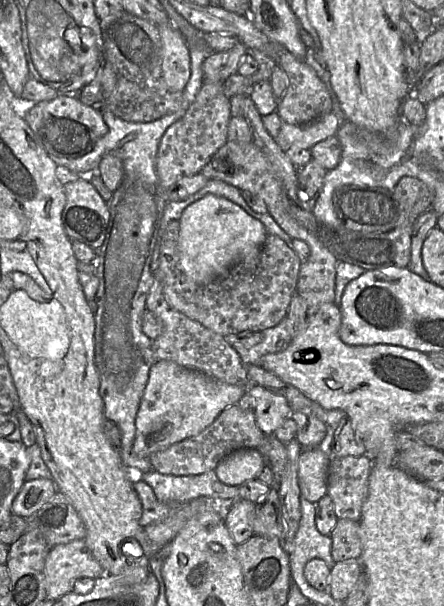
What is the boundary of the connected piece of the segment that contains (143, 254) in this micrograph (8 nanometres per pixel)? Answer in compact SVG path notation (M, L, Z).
M191 45L189 54L191 59L191 76L183 90L182 104L177 111L151 122L128 122L117 117L108 109L99 109L109 130L96 142L93 149L79 158L53 159L58 166L63 166L79 176L86 176L98 171L100 161L106 154L114 154L123 162L124 177L117 190L112 192L110 202L107 203L110 218L106 237L100 249L97 250L99 257L96 276L99 280L99 287L94 297L97 305L97 311L94 314L94 360L100 377L99 393L103 399L104 416L107 420L112 421L121 433L120 456L123 465L126 466L128 478L133 483L142 481L142 475L153 469L149 458L139 458L132 452L132 445L136 432L135 421L140 401L148 382L149 371L152 365L156 363L156 357L152 349L152 339L143 333L141 325L142 316L146 310L146 299L154 282L154 275L151 272L152 254L158 236L160 237L161 221L165 206L168 203L164 199L164 190L159 185L156 173L156 156L160 139L165 131L174 122L181 119L189 106L194 102L203 84L202 64L209 53L206 49L197 48L197 45Z

